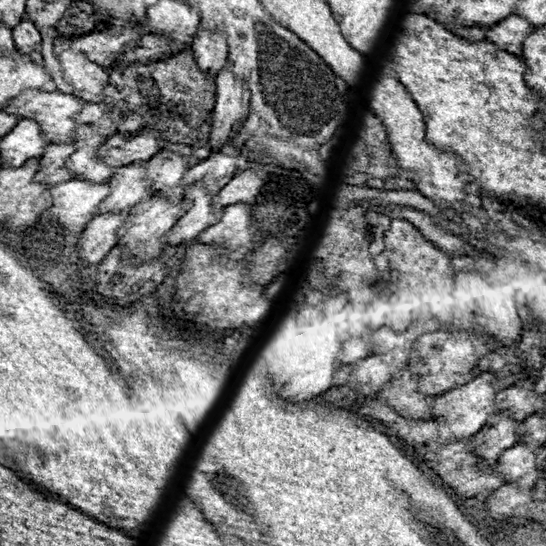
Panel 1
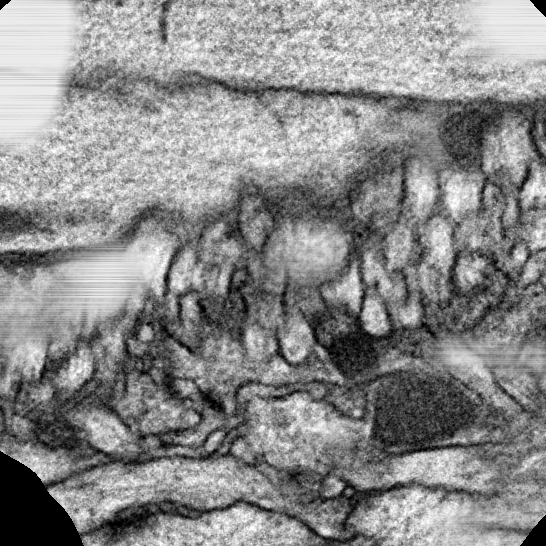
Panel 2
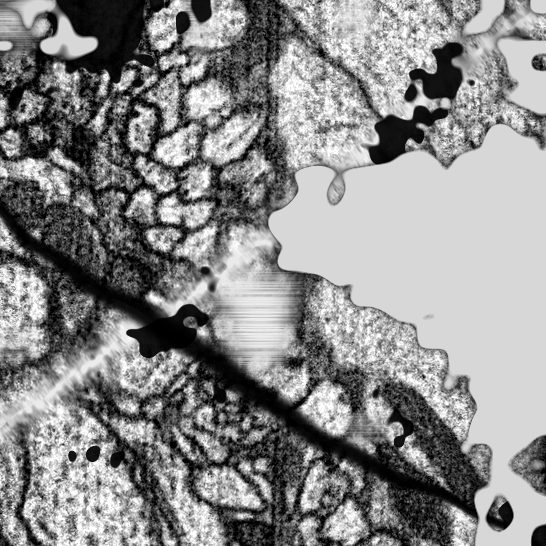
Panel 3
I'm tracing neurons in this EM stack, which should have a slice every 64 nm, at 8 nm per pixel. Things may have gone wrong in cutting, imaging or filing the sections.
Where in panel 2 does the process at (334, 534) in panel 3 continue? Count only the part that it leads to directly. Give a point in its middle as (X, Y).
(26, 353)

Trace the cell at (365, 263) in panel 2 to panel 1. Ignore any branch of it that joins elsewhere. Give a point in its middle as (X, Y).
(195, 205)

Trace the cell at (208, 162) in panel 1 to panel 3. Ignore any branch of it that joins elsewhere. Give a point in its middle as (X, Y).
(140, 209)

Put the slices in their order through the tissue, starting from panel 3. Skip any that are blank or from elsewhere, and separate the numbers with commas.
3, 2, 1

